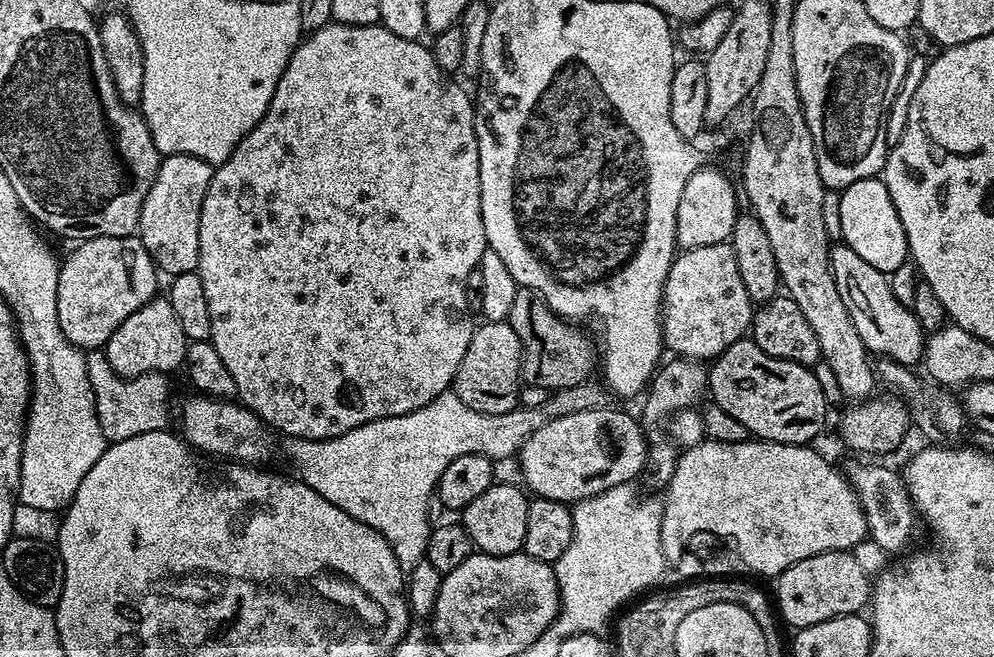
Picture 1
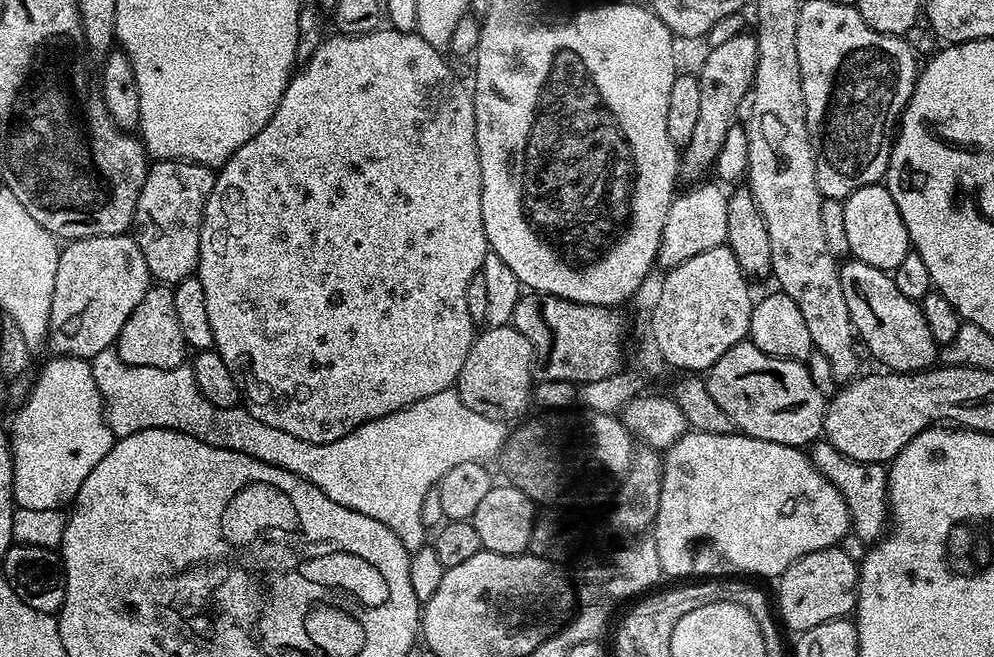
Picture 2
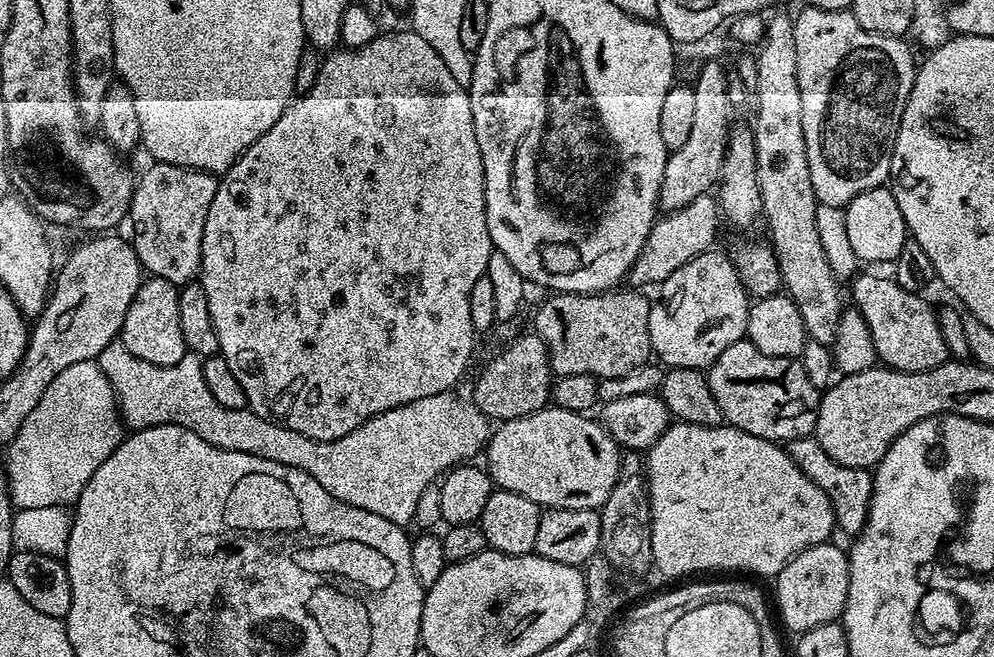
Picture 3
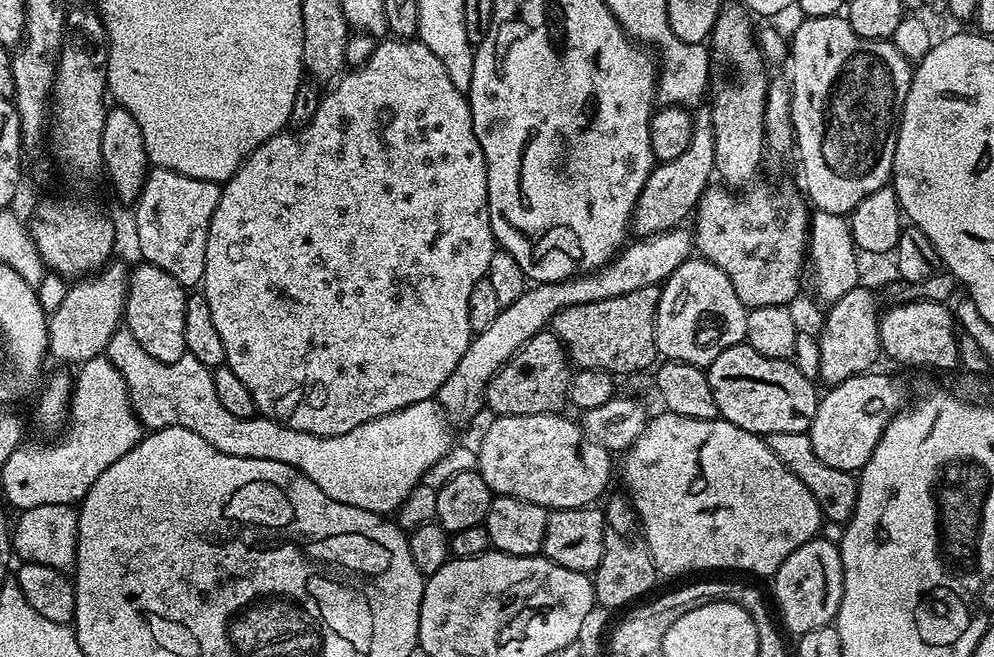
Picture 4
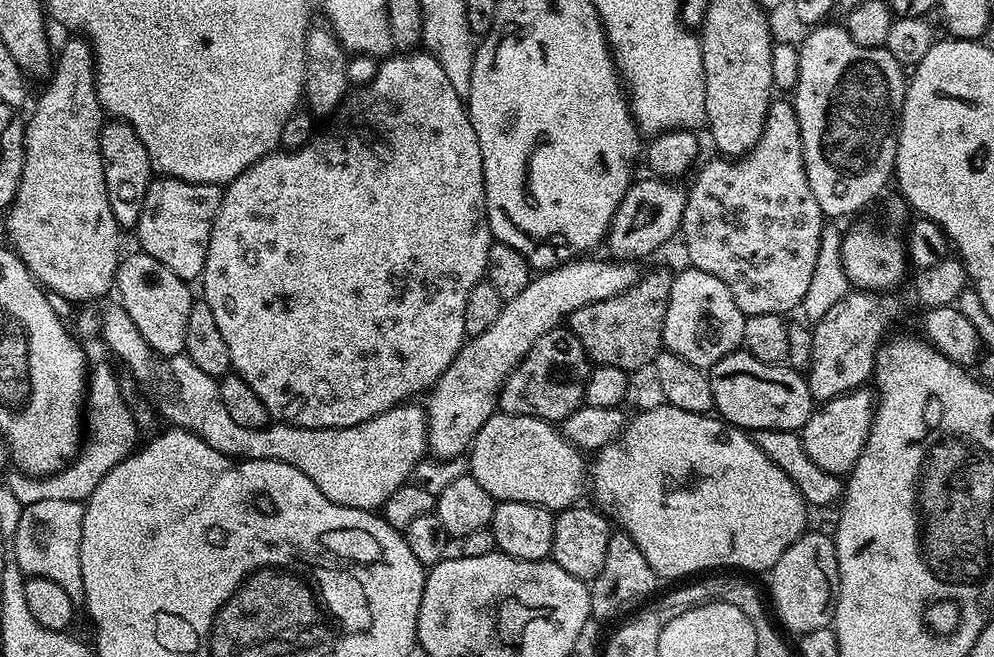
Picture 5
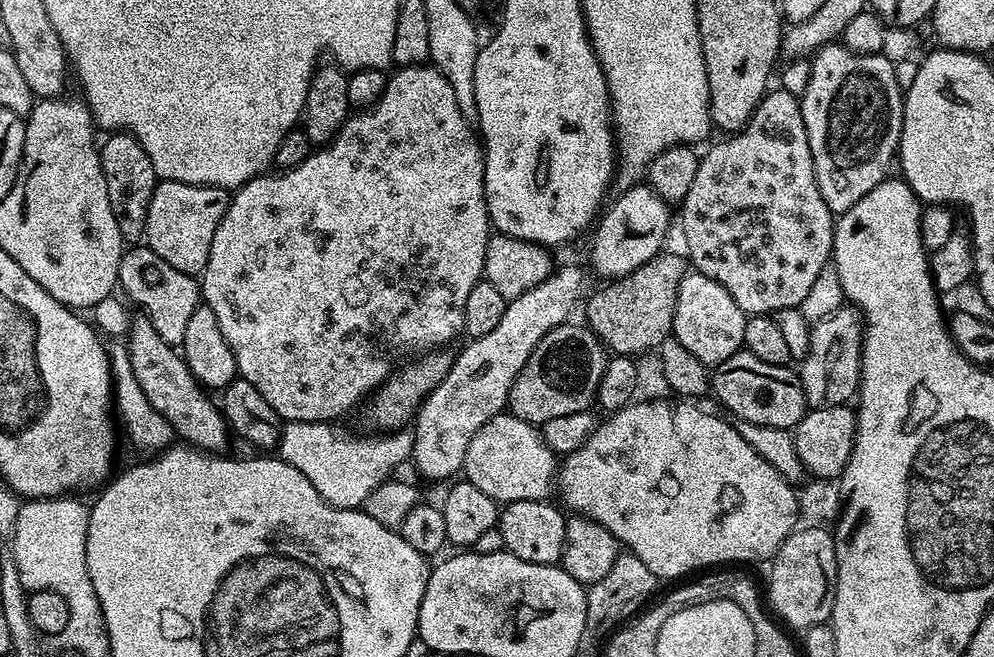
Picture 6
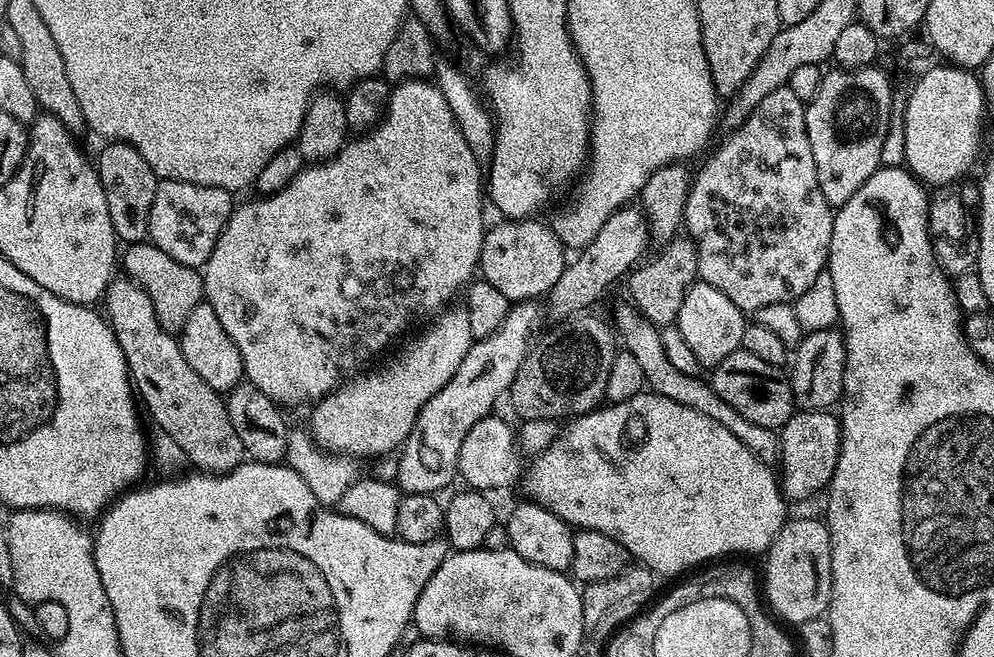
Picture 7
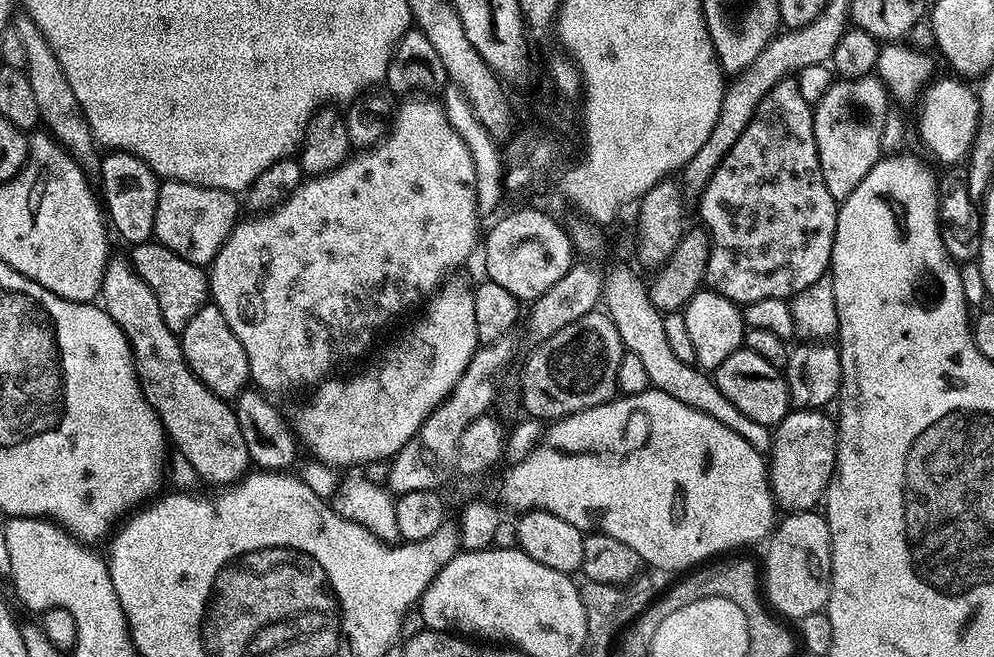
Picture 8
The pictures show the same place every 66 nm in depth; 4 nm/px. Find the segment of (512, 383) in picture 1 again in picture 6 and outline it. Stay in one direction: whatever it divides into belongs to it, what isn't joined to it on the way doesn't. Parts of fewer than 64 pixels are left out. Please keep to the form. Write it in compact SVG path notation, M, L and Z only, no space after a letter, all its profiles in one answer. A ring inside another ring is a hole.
M562 323L546 333L513 382L506 408L522 422L543 426L552 418L587 412L593 407L610 356L587 323L572 323Z

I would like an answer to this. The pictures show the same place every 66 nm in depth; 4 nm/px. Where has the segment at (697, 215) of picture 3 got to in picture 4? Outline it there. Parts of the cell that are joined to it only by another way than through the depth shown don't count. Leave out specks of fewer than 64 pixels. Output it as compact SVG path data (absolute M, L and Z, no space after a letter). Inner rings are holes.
M687 227L672 228L653 236L631 241L609 264L604 264L593 273L561 280L558 283L534 284L506 308L501 308L494 323L485 331L477 333L466 348L462 359L450 377L439 388L436 400L449 419L459 425L470 421L484 406L484 392L498 369L521 348L525 342L543 331L551 323L558 310L566 306L582 305L586 302L602 302L606 298L618 298L618 294L631 294L646 286L660 286L682 262L690 259L694 252L694 236Z

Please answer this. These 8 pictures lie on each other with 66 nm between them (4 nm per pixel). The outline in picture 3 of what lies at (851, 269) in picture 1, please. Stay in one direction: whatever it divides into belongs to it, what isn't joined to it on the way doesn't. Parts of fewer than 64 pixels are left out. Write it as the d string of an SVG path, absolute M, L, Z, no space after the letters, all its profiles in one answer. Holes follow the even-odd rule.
M857 275L851 281L852 300L855 311L866 318L866 326L870 326L870 338L874 338L874 350L881 365L889 368L897 368L899 372L921 372L922 370L934 370L934 366L942 366L950 359L948 344L944 341L944 332L940 329L940 320L936 312L923 299L919 292L902 290L895 279L883 280L880 276Z

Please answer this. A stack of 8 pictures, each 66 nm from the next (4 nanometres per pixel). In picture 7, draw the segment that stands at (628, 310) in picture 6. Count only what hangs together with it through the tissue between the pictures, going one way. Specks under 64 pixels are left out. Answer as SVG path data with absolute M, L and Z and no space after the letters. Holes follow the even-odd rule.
M677 238L663 245L664 250L656 257L645 259L643 263L632 269L627 277L628 296L636 311L657 326L672 326L676 323L676 315L682 310L682 302L686 294L697 283L700 275L698 268L698 250L696 242L691 238Z

